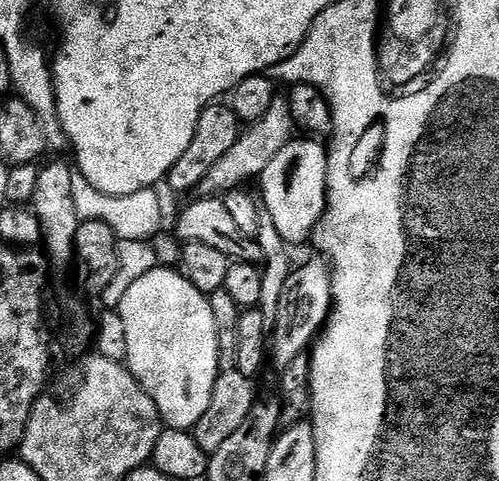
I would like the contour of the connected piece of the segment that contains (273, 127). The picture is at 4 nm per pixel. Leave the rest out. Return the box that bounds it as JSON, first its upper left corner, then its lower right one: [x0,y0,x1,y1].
[202,96,297,196]

